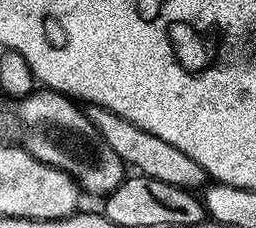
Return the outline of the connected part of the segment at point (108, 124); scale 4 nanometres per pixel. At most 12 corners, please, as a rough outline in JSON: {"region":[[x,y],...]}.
{"region":[[103,106],[88,120],[131,171],[191,192],[206,170]]}

